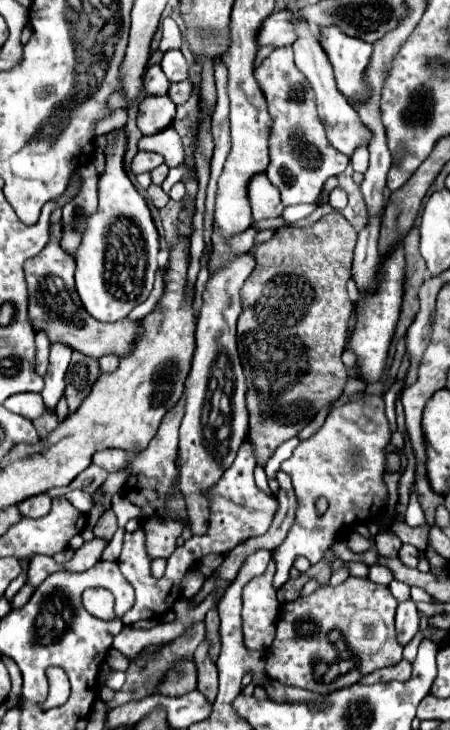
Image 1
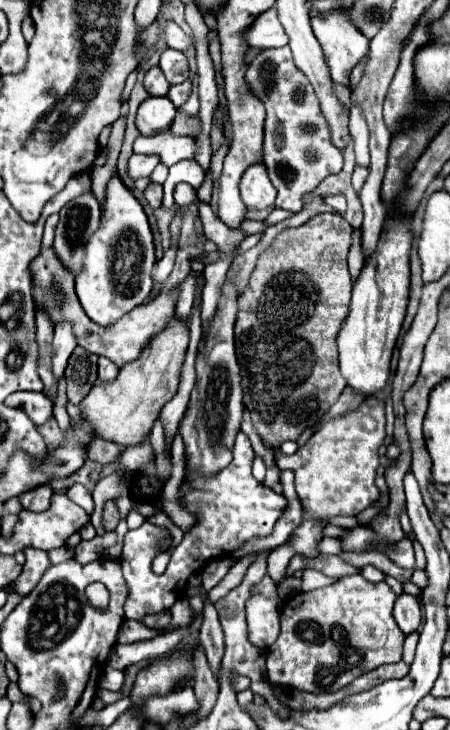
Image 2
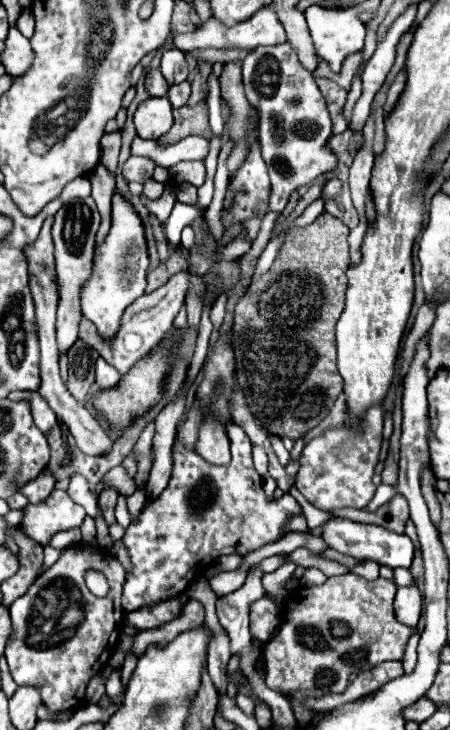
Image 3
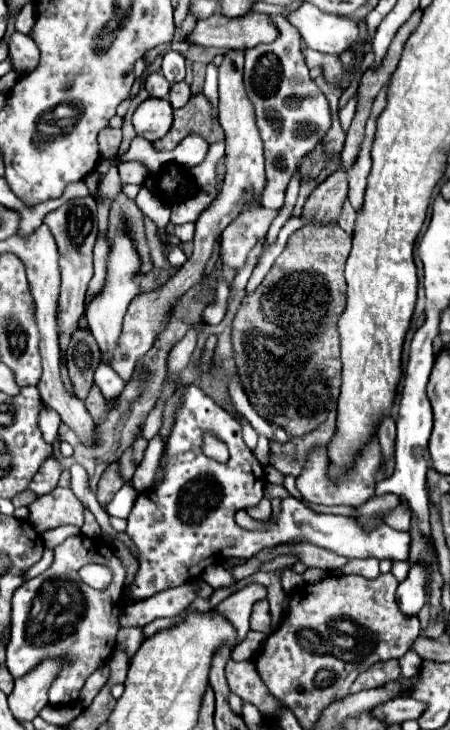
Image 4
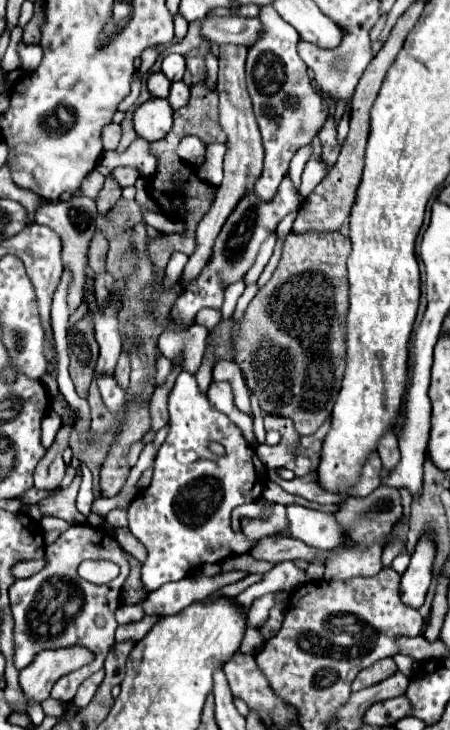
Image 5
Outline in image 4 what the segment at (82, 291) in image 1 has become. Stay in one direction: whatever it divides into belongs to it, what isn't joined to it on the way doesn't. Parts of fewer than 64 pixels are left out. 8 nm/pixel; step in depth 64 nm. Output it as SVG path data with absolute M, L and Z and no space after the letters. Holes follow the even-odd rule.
M120 226L118 234L114 238L114 244L110 248L110 254L108 254L108 274L106 274L104 288L100 290L100 294L94 296L94 300L86 308L86 322L94 334L100 350L102 350L102 362L104 364L110 364L112 350L116 350L116 342L118 342L120 330L122 330L122 318L126 314L128 304L132 302L134 296L140 294L140 288L134 282L134 272L138 270L138 266L140 266L140 262L138 262L136 248L134 248L132 240L128 238L126 228Z

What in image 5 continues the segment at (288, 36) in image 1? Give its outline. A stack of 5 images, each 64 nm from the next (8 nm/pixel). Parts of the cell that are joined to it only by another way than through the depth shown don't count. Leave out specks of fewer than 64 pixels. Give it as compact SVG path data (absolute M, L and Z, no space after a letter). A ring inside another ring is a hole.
M224 16L224 18L204 18L202 20L202 36L214 40L216 44L244 44L250 46L258 34L262 32L262 24L258 18L242 18L242 16Z

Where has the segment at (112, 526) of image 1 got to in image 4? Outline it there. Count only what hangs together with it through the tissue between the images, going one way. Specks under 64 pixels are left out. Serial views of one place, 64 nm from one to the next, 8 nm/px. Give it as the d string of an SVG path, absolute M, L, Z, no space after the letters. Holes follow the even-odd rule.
M116 460L116 462L108 464L108 468L104 470L104 474L102 474L100 482L98 482L98 492L96 492L98 502L100 502L102 506L104 506L106 502L110 502L110 500L114 498L114 494L122 488L122 484L124 484L124 478L122 478L122 474L120 474L120 462Z

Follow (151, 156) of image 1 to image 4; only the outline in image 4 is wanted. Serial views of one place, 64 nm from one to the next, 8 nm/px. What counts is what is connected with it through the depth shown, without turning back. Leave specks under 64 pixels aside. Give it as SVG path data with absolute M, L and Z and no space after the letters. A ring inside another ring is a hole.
M122 162L118 166L118 172L120 172L120 180L122 184L142 184L148 176L146 168L138 162Z

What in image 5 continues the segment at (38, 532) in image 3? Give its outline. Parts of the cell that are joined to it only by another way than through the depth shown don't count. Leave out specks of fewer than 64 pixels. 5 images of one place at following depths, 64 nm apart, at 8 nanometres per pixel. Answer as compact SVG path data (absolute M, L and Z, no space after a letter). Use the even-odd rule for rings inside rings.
M81 471L75 475L74 482L68 488L62 488L58 494L54 494L50 498L44 498L40 502L42 514L64 518L70 524L82 524L82 522L86 522L86 516L82 516L76 510L76 494L78 494L78 488L80 488L80 480L82 480Z

